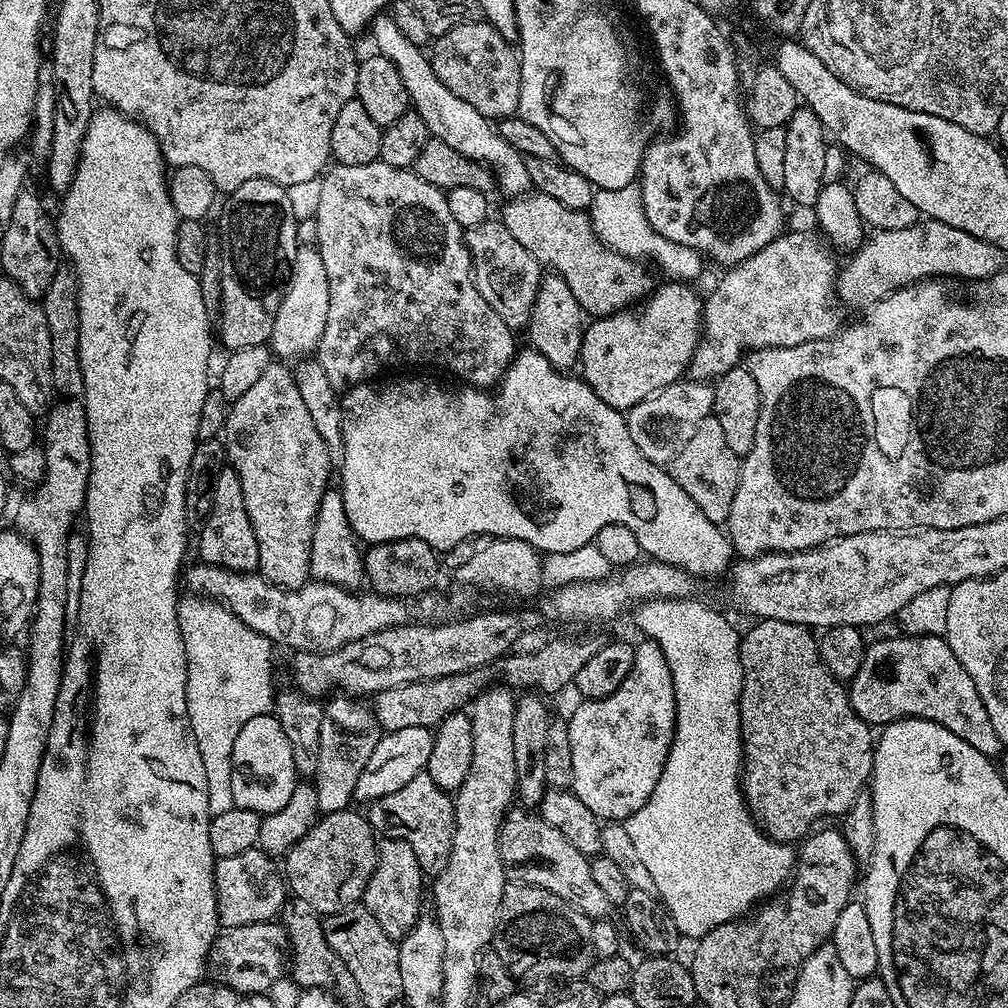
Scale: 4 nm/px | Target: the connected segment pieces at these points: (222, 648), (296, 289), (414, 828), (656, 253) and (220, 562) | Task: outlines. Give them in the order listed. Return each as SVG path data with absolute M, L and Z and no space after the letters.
M188 594L179 601L180 633L188 659L188 681L186 682L186 706L188 717L202 754L202 766L206 770L206 790L210 798L210 810L213 816L226 814L234 807L234 786L230 786L232 777L232 755L234 742L242 726L250 718L269 715L274 708L274 687L272 688L272 651L274 645L262 634L254 631L246 622L242 622L222 604L200 594Z
M308 242L301 243L292 259L292 273L274 318L271 351L280 358L311 357L320 345L322 330L326 330L328 311L330 311L330 282L326 282L326 266L322 266L322 254L319 247Z
M426 770L417 777L416 818L412 814L414 808L412 808L408 796L400 796L396 793L396 798L386 799L386 808L394 810L396 814L400 808L404 810L402 814L398 814L398 818L404 820L404 824L410 828L410 832L404 832L404 836L408 836L408 844L418 854L420 868L429 877L435 878L446 870L446 866L450 862L450 850L454 846L454 830L456 829L456 806L453 797L449 793L443 792Z
M629 186L622 190L599 189L593 195L590 215L596 237L605 246L624 256L643 258L645 261L656 260L660 268L672 268L673 281L683 281L687 272L696 272L700 268L701 257L696 249L675 244L673 240L667 240L662 234L658 234L654 226L650 226L642 206L639 187Z
M226 466L218 474L214 490L214 506L206 522L198 530L200 536L199 559L205 564L213 564L231 572L256 572L260 566L258 558L258 538L254 538L254 526L250 514L246 514L246 498L242 498L242 482L231 466Z

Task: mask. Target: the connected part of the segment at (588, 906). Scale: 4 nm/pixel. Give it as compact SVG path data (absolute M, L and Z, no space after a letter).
M513 807L504 817L500 828L500 856L504 859L504 874L509 881L558 894L558 898L577 908L591 921L605 919L608 911L613 911L610 898L606 898L602 886L598 886L598 882L594 882L594 874L590 874L589 857L566 842L554 826L523 807Z

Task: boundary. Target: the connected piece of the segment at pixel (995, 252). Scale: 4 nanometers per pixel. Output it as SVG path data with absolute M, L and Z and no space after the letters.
M925 219L903 230L875 231L871 236L838 272L837 299L856 310L866 310L890 293L918 280L954 275L983 281L992 276L1002 262L999 248L937 220Z

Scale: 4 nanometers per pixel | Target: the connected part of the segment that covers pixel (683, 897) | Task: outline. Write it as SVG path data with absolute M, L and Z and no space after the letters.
M661 598L659 600L645 600L635 609L636 624L644 631L645 637L651 638L662 646L666 654L666 662L670 662L670 674L674 678L674 698L676 699L676 733L672 736L672 745L666 758L666 766L658 778L658 786L654 786L654 794L633 816L626 821L628 837L634 842L644 865L650 869L650 878L654 878L654 886L664 907L674 918L681 937L699 938L710 930L722 926L731 920L739 920L753 906L759 905L765 898L777 893L794 872L794 848L791 843L770 840L760 830L760 825L752 818L747 804L744 802L742 791L742 745L740 743L740 695L744 685L744 671L740 661L741 633L720 612L707 608L700 600L693 598Z

